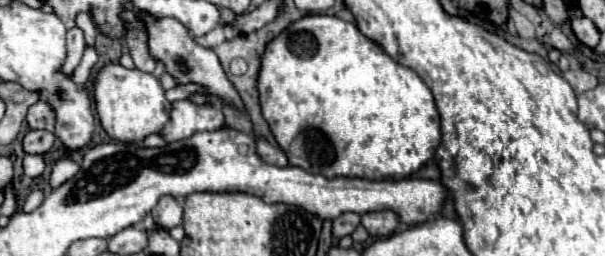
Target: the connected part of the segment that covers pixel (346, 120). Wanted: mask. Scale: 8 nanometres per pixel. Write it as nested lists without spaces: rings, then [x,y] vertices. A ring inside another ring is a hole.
[[[303,16],[301,20],[297,20],[295,24],[291,24],[283,34],[279,34],[273,42],[269,42],[267,50],[265,50],[265,58],[261,60],[261,78],[259,78],[259,100],[261,100],[261,110],[265,120],[271,126],[271,132],[275,136],[275,140],[279,142],[281,150],[287,154],[289,164],[293,166],[301,166],[303,170],[309,170],[313,174],[321,174],[325,178],[367,178],[367,180],[375,180],[375,178],[391,178],[391,180],[401,180],[411,176],[413,172],[417,172],[427,160],[431,160],[435,156],[435,150],[441,142],[441,132],[439,132],[439,112],[435,108],[433,102],[433,94],[431,90],[425,86],[425,82],[407,66],[401,66],[399,62],[395,62],[389,54],[385,54],[385,50],[375,44],[373,40],[369,40],[365,34],[361,34],[361,30],[351,24],[345,22],[337,16]]]

